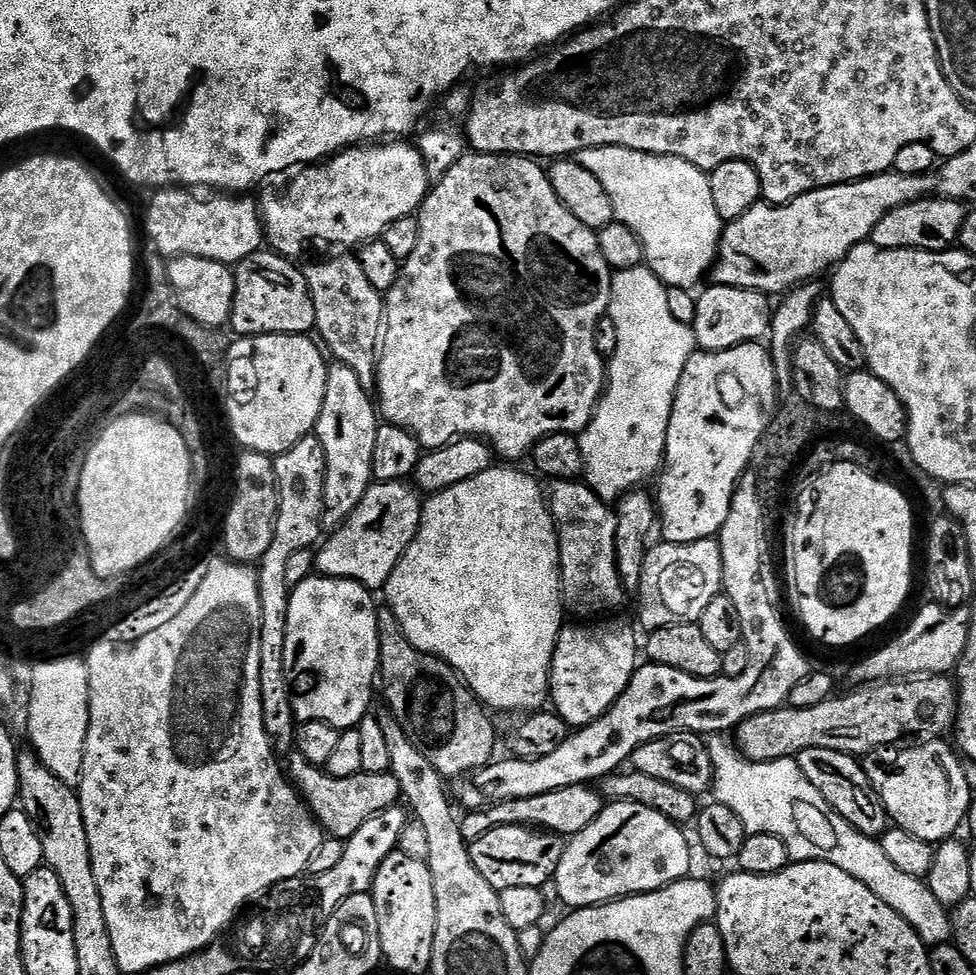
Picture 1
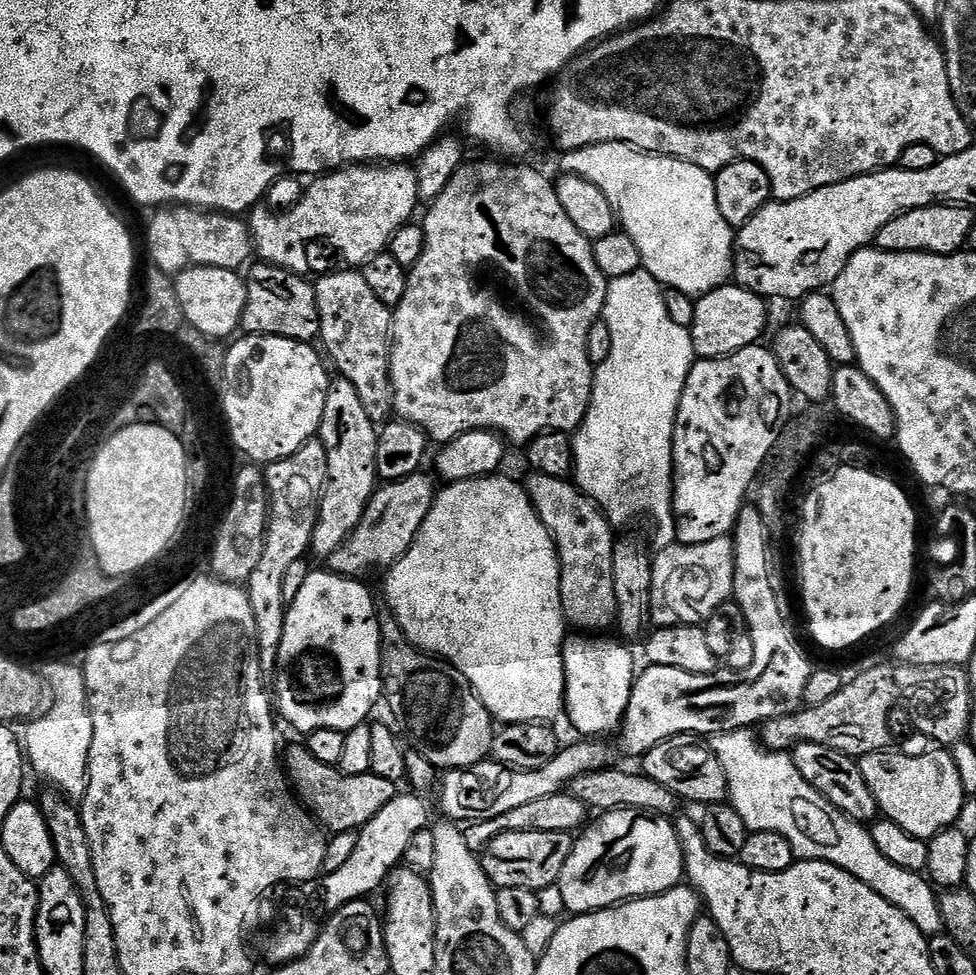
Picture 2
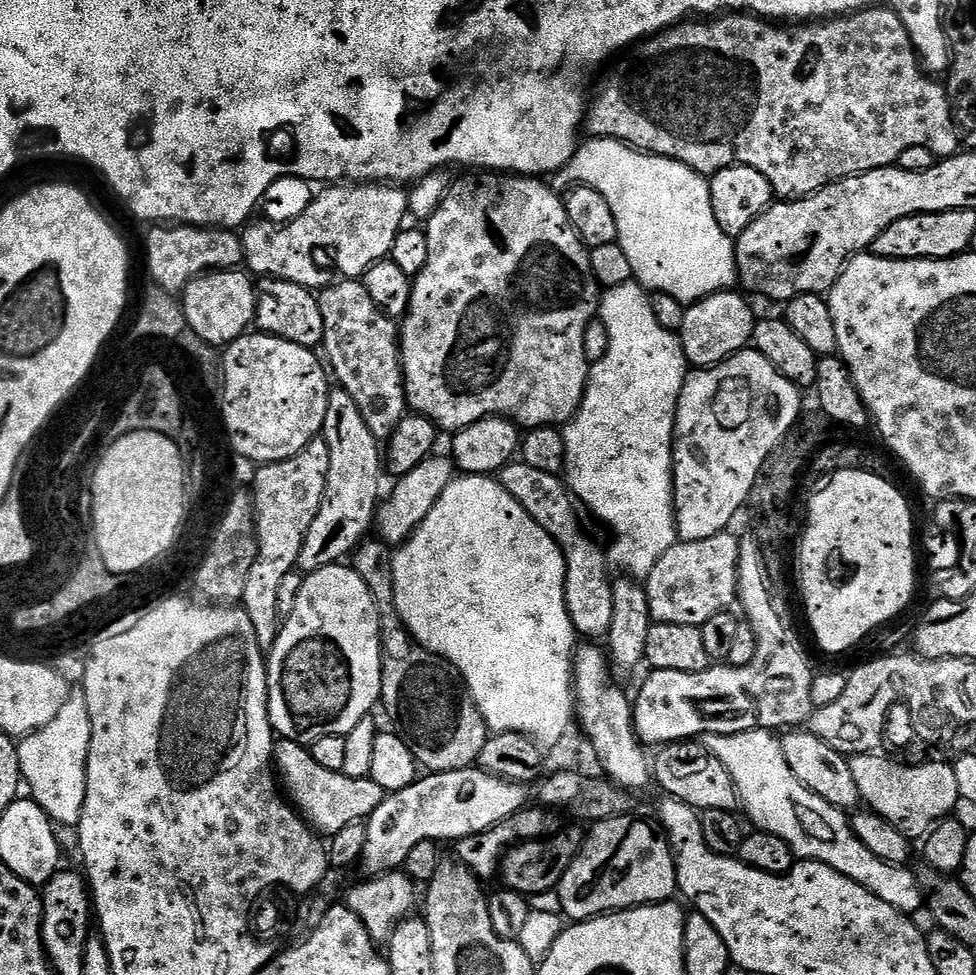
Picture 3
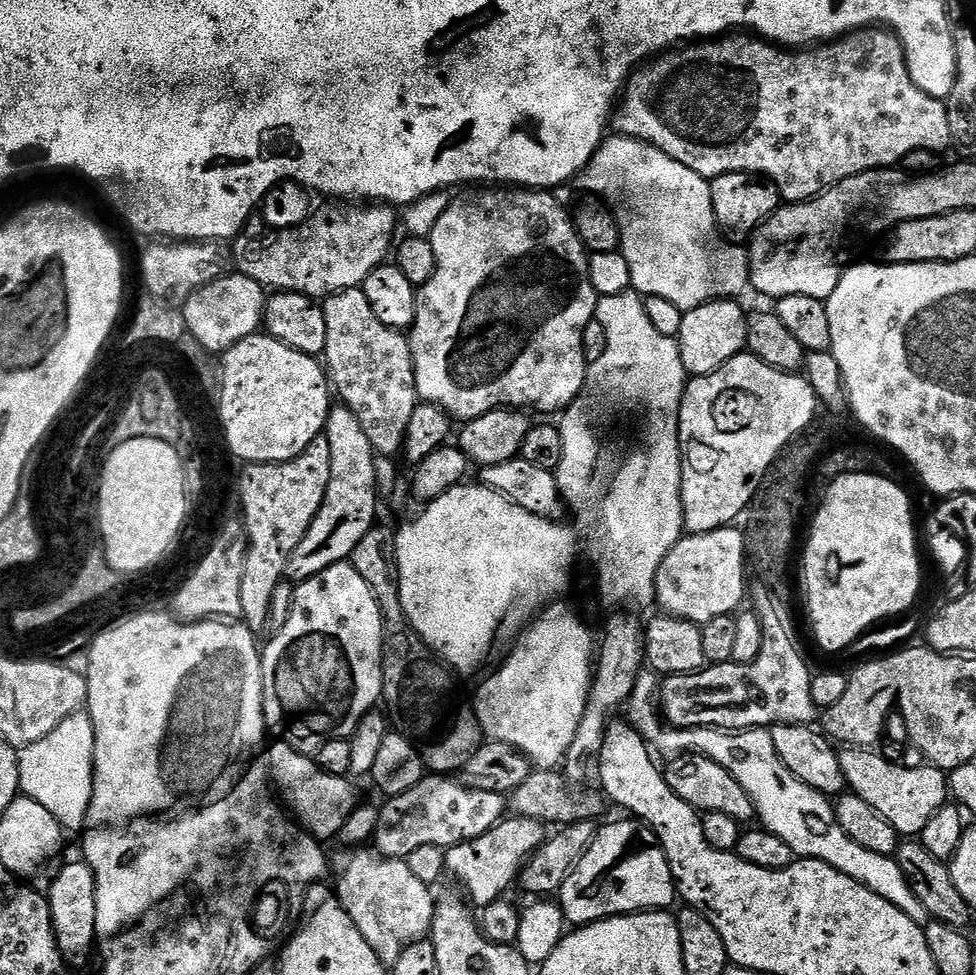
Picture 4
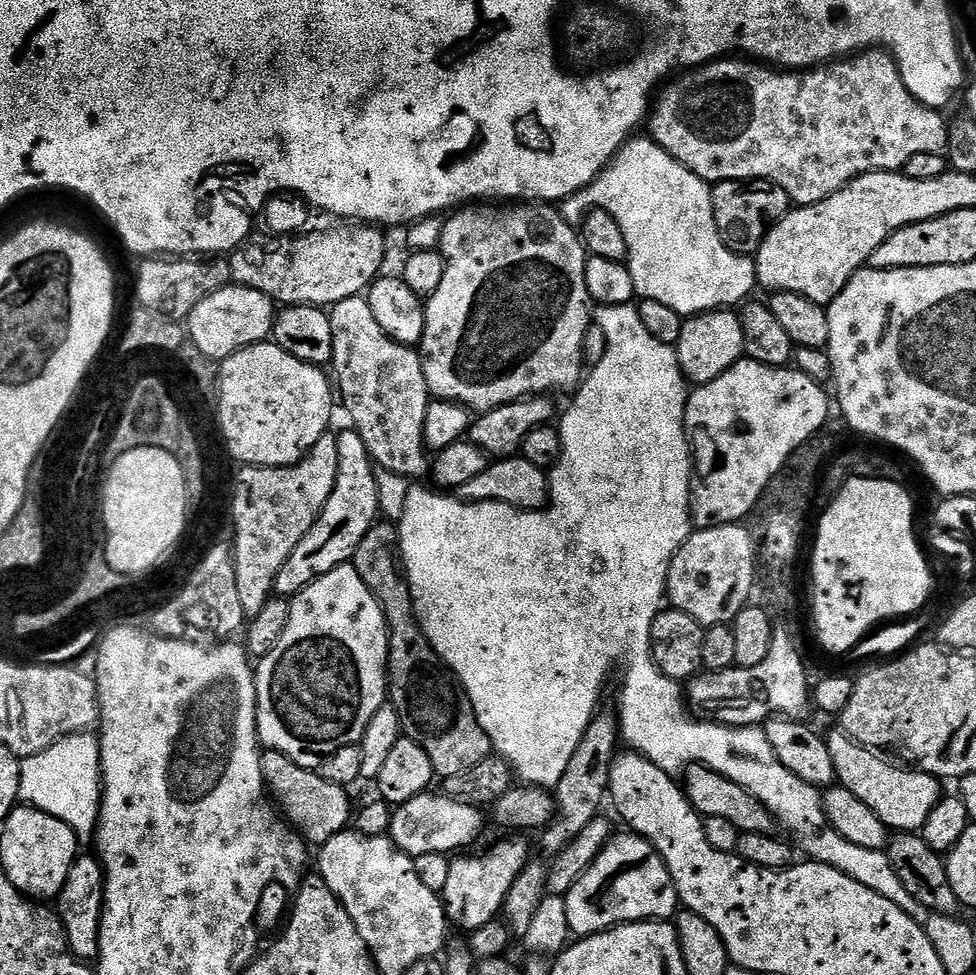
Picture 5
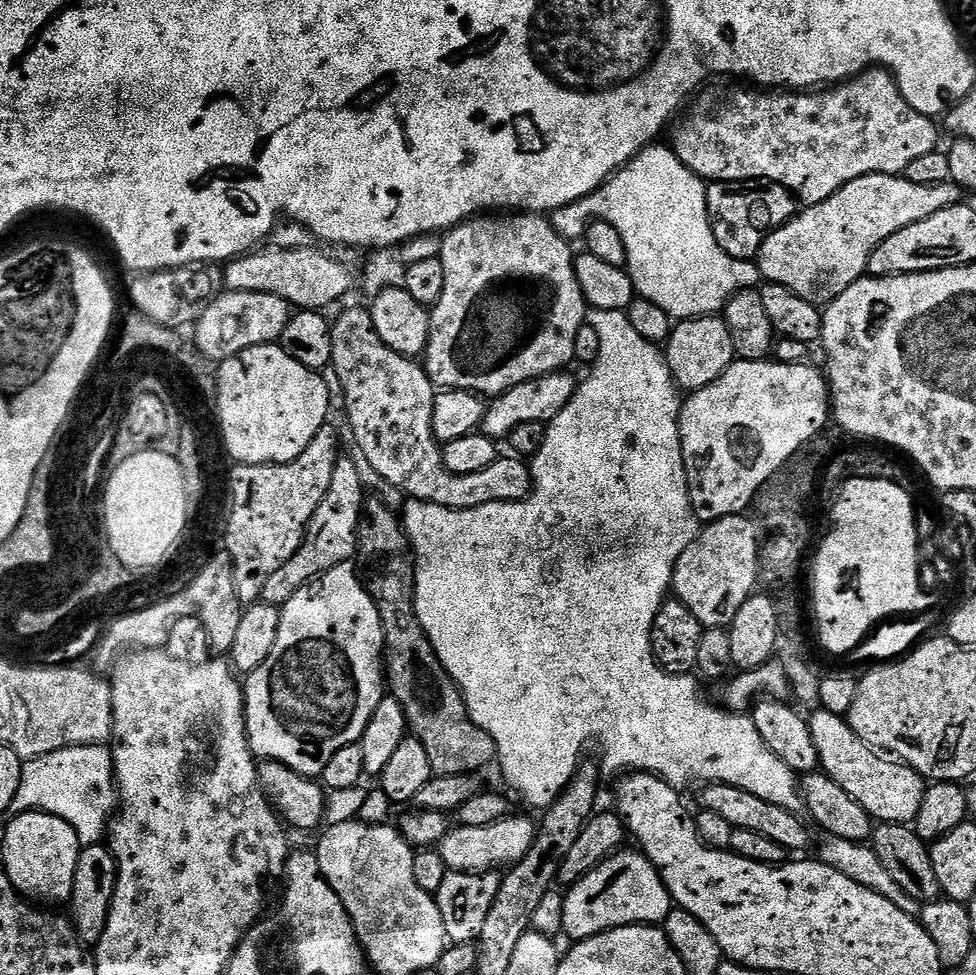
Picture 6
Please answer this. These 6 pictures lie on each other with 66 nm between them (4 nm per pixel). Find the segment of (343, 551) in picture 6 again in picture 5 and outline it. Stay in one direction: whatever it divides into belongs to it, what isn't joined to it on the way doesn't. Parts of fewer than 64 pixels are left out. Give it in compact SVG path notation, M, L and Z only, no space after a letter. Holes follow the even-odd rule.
M355 430L347 431L341 431L336 437L338 472L334 478L334 490L314 526L310 526L306 538L298 542L286 566L278 570L275 591L277 597L294 597L322 574L330 574L330 570L334 570L339 564L349 563L355 557L362 538L366 538L372 525L377 523L376 511L380 508L380 488L376 485L377 473L374 471L372 457L369 456L359 434Z

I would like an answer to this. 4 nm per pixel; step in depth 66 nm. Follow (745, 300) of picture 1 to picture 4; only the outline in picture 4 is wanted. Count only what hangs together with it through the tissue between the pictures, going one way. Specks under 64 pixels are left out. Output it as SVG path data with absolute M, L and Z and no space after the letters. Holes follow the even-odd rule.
M739 299L712 300L709 304L698 306L684 313L682 330L678 341L682 356L682 366L687 375L705 376L718 370L730 358L741 355L748 346L748 318Z

